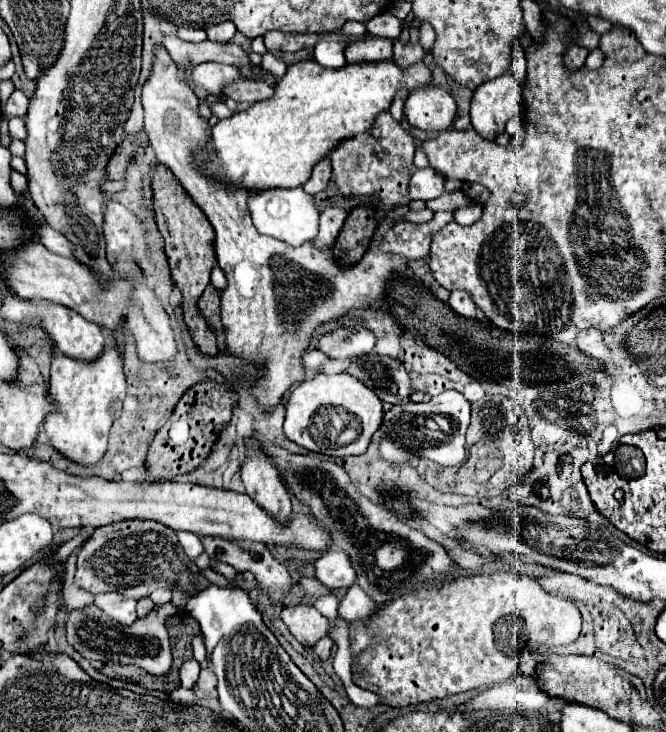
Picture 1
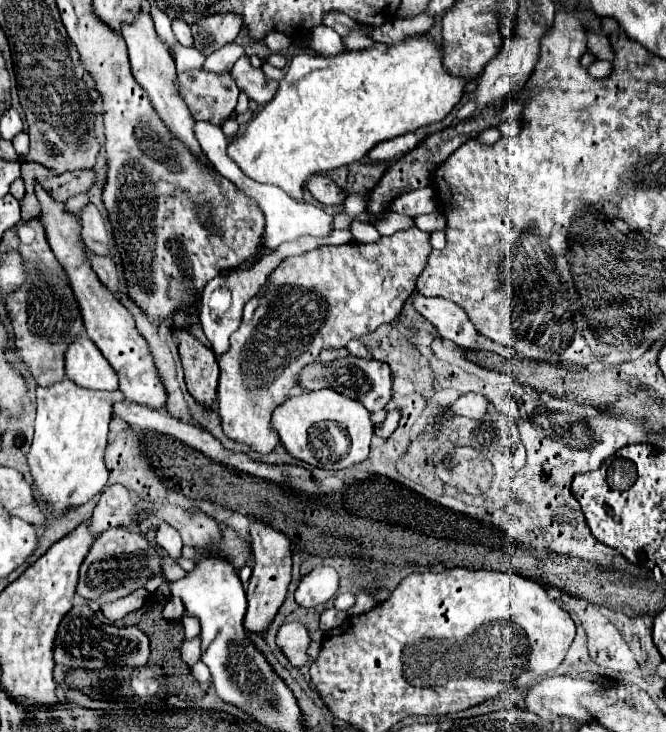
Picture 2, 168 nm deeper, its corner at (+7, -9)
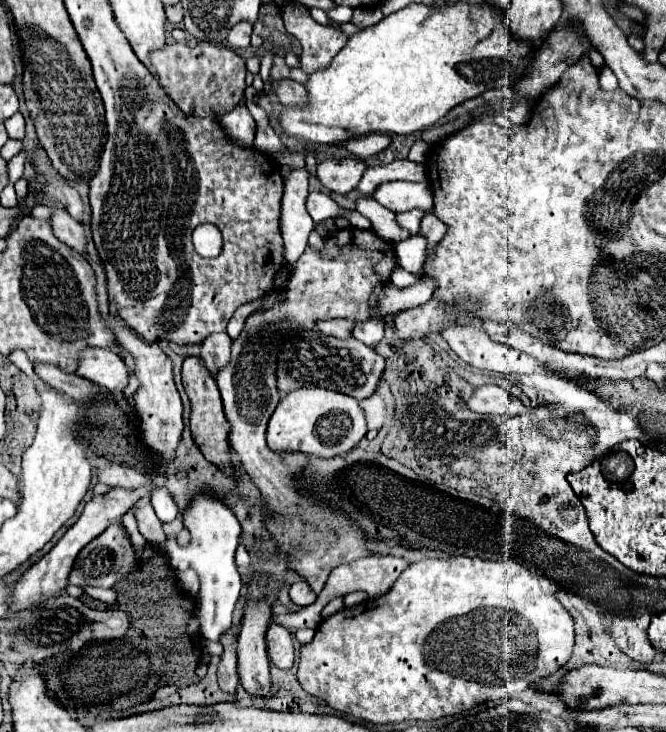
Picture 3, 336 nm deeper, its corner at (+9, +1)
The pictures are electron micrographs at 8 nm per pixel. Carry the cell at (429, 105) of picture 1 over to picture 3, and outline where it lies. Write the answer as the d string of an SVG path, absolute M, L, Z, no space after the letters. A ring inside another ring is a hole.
M366 134L362 138L354 138L354 140L348 140L346 148L358 156L358 158L368 158L368 156L374 156L378 152L382 152L384 148L388 148L392 142L390 134Z

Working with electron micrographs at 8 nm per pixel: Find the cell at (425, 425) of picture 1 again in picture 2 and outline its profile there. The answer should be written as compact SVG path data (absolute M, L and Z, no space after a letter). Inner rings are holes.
M464 394L462 398L456 400L456 404L452 404L450 412L446 416L466 416L472 420L480 420L486 412L488 412L488 404L490 400L482 394Z

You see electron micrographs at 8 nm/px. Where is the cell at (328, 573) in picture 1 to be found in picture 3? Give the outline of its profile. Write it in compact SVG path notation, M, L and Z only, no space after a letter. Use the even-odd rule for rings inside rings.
M296 582L290 586L290 598L298 606L308 606L316 600L316 594L312 592L312 588L306 582Z

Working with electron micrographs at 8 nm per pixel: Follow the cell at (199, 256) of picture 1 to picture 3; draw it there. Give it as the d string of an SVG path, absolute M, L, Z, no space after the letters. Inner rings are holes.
M188 356L184 360L182 384L192 402L190 428L192 428L192 436L196 440L196 444L200 446L200 450L204 452L208 462L220 466L226 474L232 474L234 468L232 468L232 454L230 454L230 446L228 446L230 424L222 412L222 400L220 400L220 392L216 388L216 380L214 380L212 372L208 372L208 368L204 368L204 360L200 360L200 356Z

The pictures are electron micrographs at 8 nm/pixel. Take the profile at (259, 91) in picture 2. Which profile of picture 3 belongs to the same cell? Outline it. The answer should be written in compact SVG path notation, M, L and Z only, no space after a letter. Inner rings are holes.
M284 78L284 80L274 80L272 82L272 88L274 88L274 94L278 96L278 100L282 104L302 104L306 100L306 90L300 82L296 80L290 80L290 78Z

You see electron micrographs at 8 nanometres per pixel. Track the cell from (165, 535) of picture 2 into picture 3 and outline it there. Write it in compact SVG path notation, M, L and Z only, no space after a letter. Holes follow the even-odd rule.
M160 486L156 492L152 492L150 502L152 502L154 512L156 512L156 516L158 516L158 520L160 520L162 524L164 524L164 522L172 522L172 520L178 516L176 502L174 502L172 496L168 494L166 486Z

